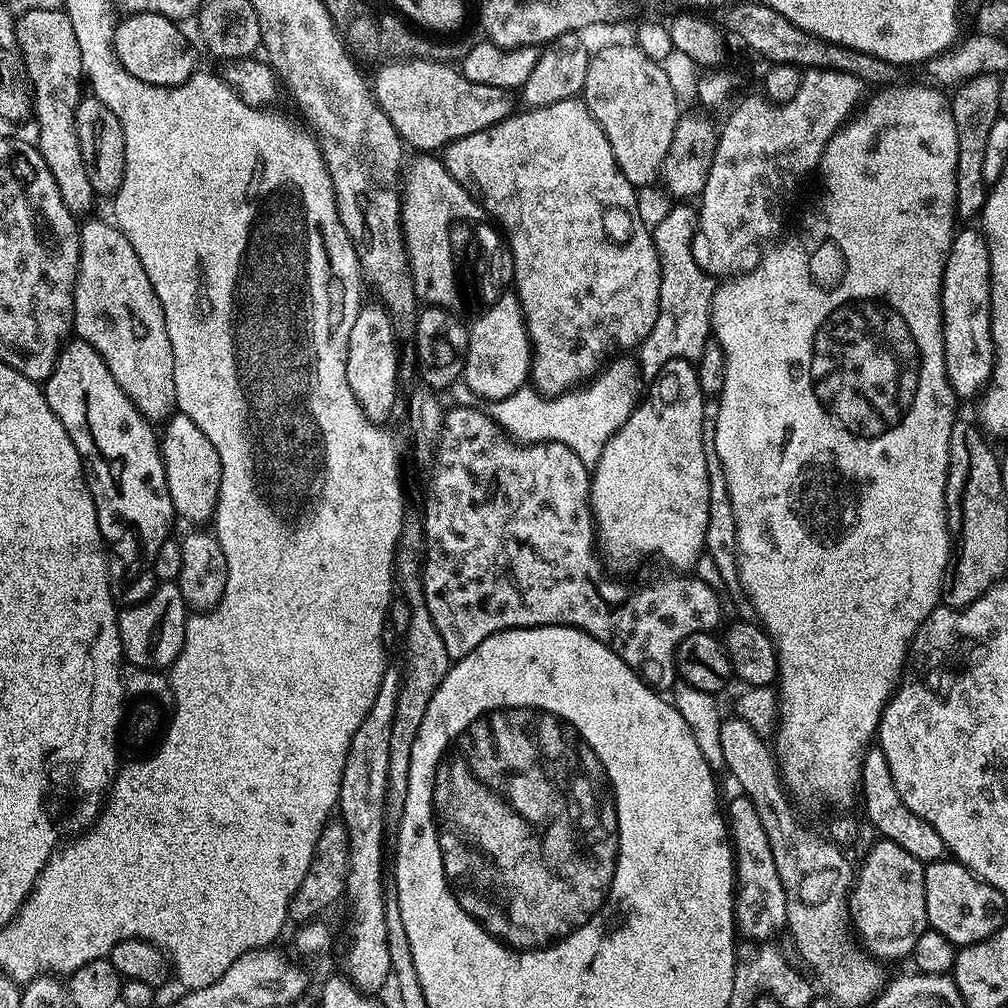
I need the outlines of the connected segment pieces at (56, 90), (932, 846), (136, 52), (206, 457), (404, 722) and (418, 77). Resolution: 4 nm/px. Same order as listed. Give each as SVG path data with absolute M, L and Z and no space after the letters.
M35 6L27 10L21 11L21 16L17 15L14 20L16 29L16 41L20 47L20 57L24 60L24 69L28 75L28 86L32 94L31 111L36 116L36 137L34 143L39 148L42 158L46 162L46 166L50 170L50 174L54 174L54 182L58 186L58 194L62 194L62 202L66 202L66 206L73 214L81 214L80 212L88 212L92 208L92 200L94 201L94 193L90 186L90 174L86 174L86 162L82 162L82 146L78 146L78 130L76 129L76 111L78 110L78 102L82 95L82 85L85 83L84 67L82 66L82 50L78 50L78 38L74 35L74 26L70 26L70 18L59 7L42 8Z
M879 746L869 747L864 753L864 761L860 767L860 786L859 791L864 792L864 812L867 823L876 827L877 833L883 839L894 842L906 850L916 860L921 862L931 862L934 860L945 859L946 849L942 838L938 838L938 830L930 826L902 798L898 798L898 789L894 786L894 778L890 778L890 762L886 762L886 754Z
M133 12L117 23L115 46L118 58L134 78L159 88L177 88L198 70L196 52L184 37L181 25L160 13Z
M177 411L168 417L159 437L160 454L164 457L166 482L170 490L172 511L184 520L193 520L200 526L203 520L211 521L216 515L216 489L218 487L218 465L214 442L190 422L185 412Z
M419 579L406 581L402 596L403 599L410 602L412 614L406 633L408 662L402 670L398 706L394 710L394 726L390 730L390 774L388 775L386 816L392 822L400 821L402 810L406 806L406 782L410 774L410 753L414 746L414 738L418 738L418 726L422 726L422 718L426 718L426 710L430 707L430 698L434 698L438 686L442 686L450 667L446 645L442 642L442 634L438 634L438 626L434 626L434 618L430 618L430 610L424 601L423 583Z
M396 58L384 63L379 65L376 77L371 77L370 89L409 149L421 148L421 153L432 154L513 115L513 93L509 89L470 82L451 63L423 58Z

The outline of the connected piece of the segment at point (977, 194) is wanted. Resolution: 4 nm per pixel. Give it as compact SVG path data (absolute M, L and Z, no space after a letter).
M989 74L966 81L955 89L951 97L952 113L954 114L954 130L958 134L958 166L954 179L954 212L964 222L971 216L979 217L984 210L984 203L988 201L990 185L984 180L982 165L986 159L986 141L994 122L1000 117L998 106L998 90L1000 76Z

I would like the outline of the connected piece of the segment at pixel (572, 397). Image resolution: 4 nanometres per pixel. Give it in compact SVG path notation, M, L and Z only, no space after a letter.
M631 355L613 359L599 375L589 379L586 386L577 386L559 395L545 395L532 386L520 387L508 397L495 401L490 416L499 429L521 444L562 442L570 446L584 464L594 466L602 458L606 442L610 442L612 435L630 418L642 396L640 365L628 356Z

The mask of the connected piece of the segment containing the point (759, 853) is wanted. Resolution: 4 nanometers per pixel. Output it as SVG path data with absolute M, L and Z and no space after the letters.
M743 794L736 797L726 807L726 820L730 825L730 843L734 849L734 876L738 881L736 902L736 923L739 931L753 936L756 942L768 942L773 939L775 932L784 932L788 919L786 918L786 894L782 890L782 882L778 878L778 866L774 866L774 853L770 850L770 838L766 838L766 829L758 819L758 810L754 810L754 802Z

